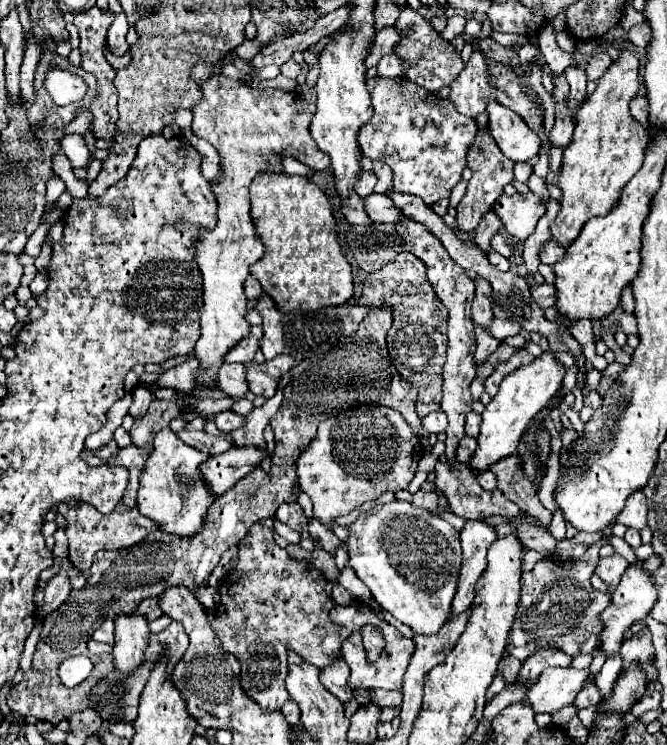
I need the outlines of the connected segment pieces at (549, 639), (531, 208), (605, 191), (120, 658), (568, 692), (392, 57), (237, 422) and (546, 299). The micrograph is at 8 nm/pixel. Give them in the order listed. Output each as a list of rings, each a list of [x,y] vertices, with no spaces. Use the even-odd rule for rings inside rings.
[[[602,539],[598,543],[594,543],[586,555],[580,561],[560,561],[556,557],[548,557],[540,563],[534,565],[532,571],[524,573],[524,581],[522,581],[522,599],[518,605],[518,613],[510,631],[510,639],[506,645],[506,653],[526,661],[530,655],[534,655],[540,649],[562,649],[564,653],[568,653],[568,657],[578,657],[582,653],[594,653],[600,645],[600,631],[602,631],[602,623],[598,619],[598,613],[604,611],[610,605],[610,595],[608,593],[600,593],[590,585],[590,577],[598,565],[598,551],[602,545],[606,545],[608,539]]]
[[[532,191],[516,193],[514,197],[502,195],[500,201],[496,201],[494,209],[502,219],[506,231],[520,241],[526,241],[534,233],[538,219],[546,213],[544,199]]]
[[[622,49],[614,65],[600,77],[596,91],[576,111],[572,143],[564,149],[558,187],[562,191],[560,213],[550,225],[552,239],[560,247],[570,247],[588,219],[608,215],[620,201],[622,187],[638,173],[648,145],[648,131],[632,119],[628,103],[638,93],[638,57]]]
[[[124,615],[114,619],[116,629],[116,645],[114,645],[114,665],[122,673],[130,673],[132,669],[140,667],[144,663],[144,649],[148,647],[148,619],[142,615]]]
[[[546,669],[538,677],[536,685],[528,689],[524,703],[528,703],[534,713],[552,713],[562,707],[568,707],[576,699],[588,675],[588,669]]]
[[[396,53],[384,55],[378,63],[378,77],[402,77],[404,75],[404,61],[396,57]]]
[[[222,411],[222,413],[214,415],[214,423],[216,423],[216,427],[218,427],[220,431],[228,433],[228,431],[234,431],[234,429],[238,429],[240,425],[244,425],[244,417],[242,417],[242,415],[236,415],[236,413],[232,413],[232,411]]]
[[[534,285],[532,287],[532,299],[538,303],[538,307],[546,309],[546,307],[552,307],[556,303],[556,291],[554,291],[554,285]]]

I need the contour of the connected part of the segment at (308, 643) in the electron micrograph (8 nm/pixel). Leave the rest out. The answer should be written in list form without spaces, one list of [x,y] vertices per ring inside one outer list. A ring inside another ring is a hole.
[[[260,523],[252,525],[248,537],[238,545],[238,563],[228,571],[224,581],[220,583],[220,603],[214,609],[212,629],[220,637],[224,649],[242,665],[242,687],[248,697],[252,697],[262,709],[280,709],[288,699],[288,691],[284,687],[284,677],[288,675],[288,649],[302,655],[305,661],[322,668],[332,659],[340,659],[340,645],[348,637],[346,629],[334,625],[330,621],[330,609],[334,601],[324,591],[326,579],[324,575],[306,561],[292,559],[286,549],[278,547],[272,539],[272,529]]]

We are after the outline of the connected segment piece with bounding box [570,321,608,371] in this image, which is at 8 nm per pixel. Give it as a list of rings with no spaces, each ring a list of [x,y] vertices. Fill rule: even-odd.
[[[578,321],[572,325],[570,331],[572,331],[572,337],[580,343],[586,361],[590,361],[594,365],[594,369],[602,371],[608,363],[606,363],[604,356],[600,356],[594,351],[596,343],[594,343],[594,333],[592,333],[592,323],[590,321]]]

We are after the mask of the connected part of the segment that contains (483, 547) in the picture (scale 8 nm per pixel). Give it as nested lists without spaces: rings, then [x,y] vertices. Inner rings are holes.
[[[468,521],[460,533],[460,541],[462,541],[462,569],[456,597],[452,599],[450,619],[470,607],[474,597],[474,585],[486,569],[486,551],[496,541],[496,531],[494,527],[484,525],[482,521]]]

